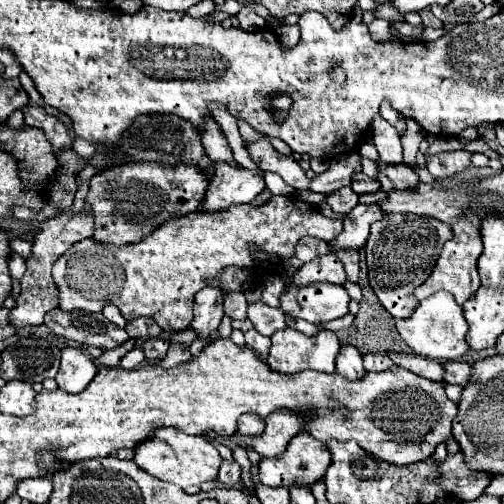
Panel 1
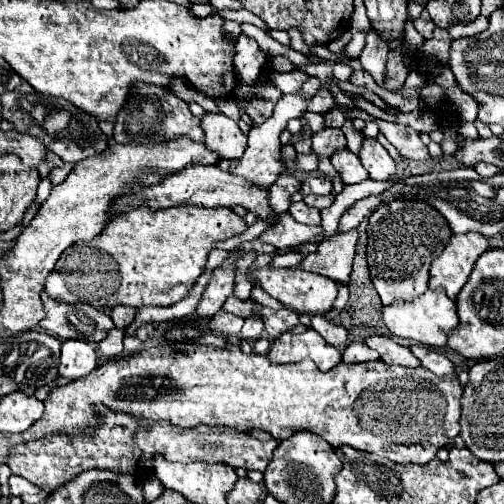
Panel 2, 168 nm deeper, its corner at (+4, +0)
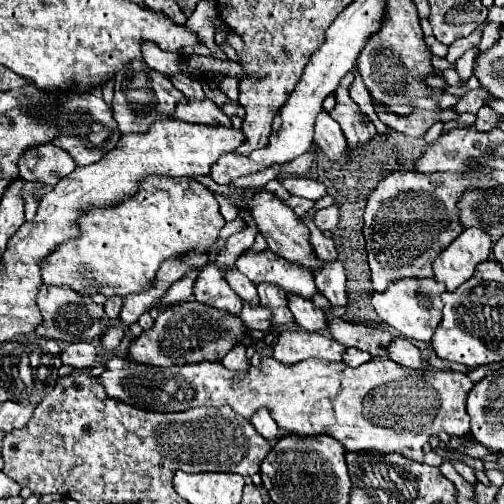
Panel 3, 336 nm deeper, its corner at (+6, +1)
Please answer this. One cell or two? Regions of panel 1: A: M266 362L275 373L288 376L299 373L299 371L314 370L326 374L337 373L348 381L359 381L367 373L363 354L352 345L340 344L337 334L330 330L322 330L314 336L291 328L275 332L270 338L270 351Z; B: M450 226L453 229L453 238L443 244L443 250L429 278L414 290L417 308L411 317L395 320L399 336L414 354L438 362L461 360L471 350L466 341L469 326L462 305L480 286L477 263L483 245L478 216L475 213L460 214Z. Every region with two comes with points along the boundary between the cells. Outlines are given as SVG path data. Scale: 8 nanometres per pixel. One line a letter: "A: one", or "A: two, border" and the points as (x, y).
A: two, border (342, 345), (335, 358), (336, 372)
B: two, border (418, 302), (436, 290), (446, 290), (461, 306)

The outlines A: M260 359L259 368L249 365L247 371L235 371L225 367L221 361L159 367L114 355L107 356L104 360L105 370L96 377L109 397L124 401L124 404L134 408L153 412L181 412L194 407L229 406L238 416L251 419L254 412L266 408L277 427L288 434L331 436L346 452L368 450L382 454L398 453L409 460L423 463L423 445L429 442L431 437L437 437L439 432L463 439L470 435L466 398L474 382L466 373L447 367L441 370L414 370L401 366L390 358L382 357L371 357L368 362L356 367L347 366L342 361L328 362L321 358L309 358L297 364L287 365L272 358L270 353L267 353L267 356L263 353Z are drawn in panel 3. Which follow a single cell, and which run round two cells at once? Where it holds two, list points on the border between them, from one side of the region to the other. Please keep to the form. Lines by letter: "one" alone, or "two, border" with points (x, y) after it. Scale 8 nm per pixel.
A: one

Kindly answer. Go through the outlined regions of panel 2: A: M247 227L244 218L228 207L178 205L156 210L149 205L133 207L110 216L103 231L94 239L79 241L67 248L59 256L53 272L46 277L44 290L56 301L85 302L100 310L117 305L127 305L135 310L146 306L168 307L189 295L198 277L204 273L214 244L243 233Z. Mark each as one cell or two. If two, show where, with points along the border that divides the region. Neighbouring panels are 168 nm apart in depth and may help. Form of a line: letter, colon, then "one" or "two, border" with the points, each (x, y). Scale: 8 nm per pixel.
A: one

